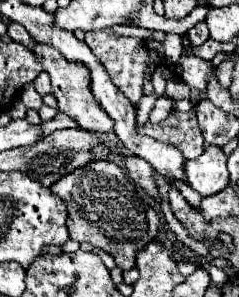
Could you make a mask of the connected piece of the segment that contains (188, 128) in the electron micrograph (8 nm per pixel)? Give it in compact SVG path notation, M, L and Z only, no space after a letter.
M172 78L166 84L164 96L174 100L172 116L158 124L146 122L144 126L136 126L136 130L178 146L188 160L198 158L204 152L204 138L196 122L196 98L190 96L190 86L182 78Z

